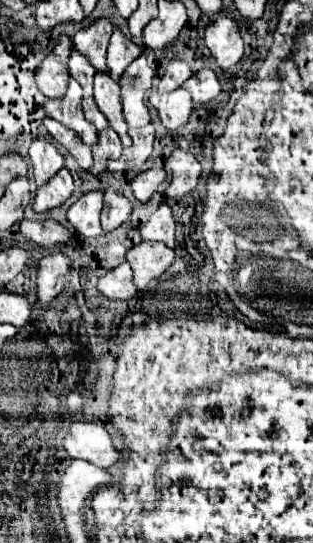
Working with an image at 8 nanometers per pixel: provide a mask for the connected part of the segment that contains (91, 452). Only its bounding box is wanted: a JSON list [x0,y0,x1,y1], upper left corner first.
[64,422,122,468]

